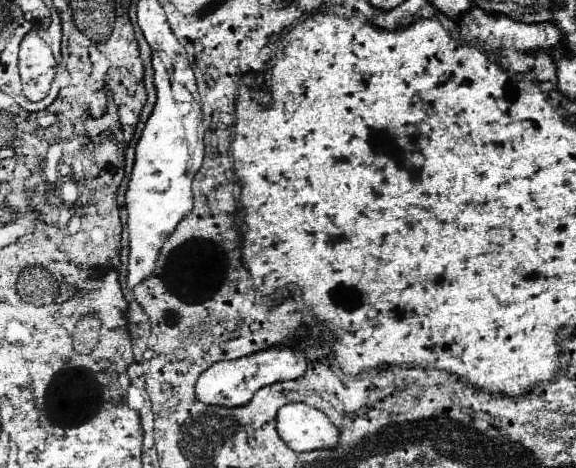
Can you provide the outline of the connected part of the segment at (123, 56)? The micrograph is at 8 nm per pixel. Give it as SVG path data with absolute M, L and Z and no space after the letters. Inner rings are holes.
M117 18L117 22L113 22L113 32L111 32L109 40L97 44L97 48L111 62L111 70L105 76L105 82L107 82L109 90L113 92L113 98L115 98L115 104L117 104L119 116L121 116L119 122L125 128L125 140L129 142L133 138L133 130L139 122L141 108L147 100L147 90L143 86L143 62L139 58L139 46L137 46L135 30L133 30L129 18Z

